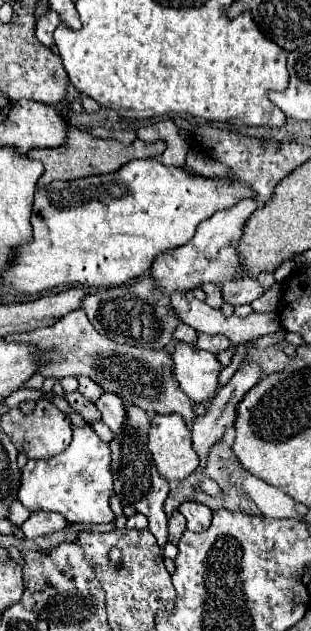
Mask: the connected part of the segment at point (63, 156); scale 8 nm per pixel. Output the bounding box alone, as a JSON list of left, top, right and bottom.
[28,126,166,186]

